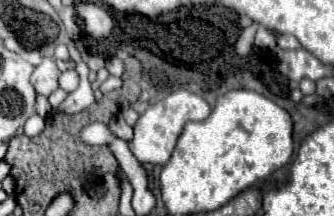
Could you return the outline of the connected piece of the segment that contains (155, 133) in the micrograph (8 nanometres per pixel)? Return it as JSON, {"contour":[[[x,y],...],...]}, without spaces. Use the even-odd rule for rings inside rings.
{"contour":[[[178,89],[170,93],[166,99],[150,105],[138,119],[134,127],[134,139],[128,143],[130,151],[138,157],[140,163],[152,163],[152,165],[164,165],[172,157],[172,149],[176,147],[176,141],[180,133],[184,131],[184,125],[188,121],[204,121],[212,107],[196,93],[190,93],[186,89]]]}

